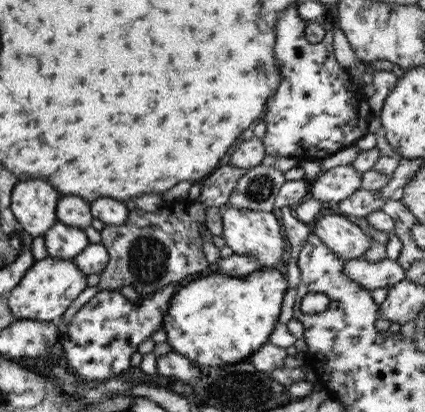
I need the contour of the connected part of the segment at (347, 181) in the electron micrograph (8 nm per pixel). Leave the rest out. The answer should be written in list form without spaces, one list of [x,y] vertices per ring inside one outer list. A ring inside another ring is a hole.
[[[352,164],[331,168],[314,182],[309,183],[308,199],[338,204],[360,190],[360,184],[362,184],[360,175]]]

